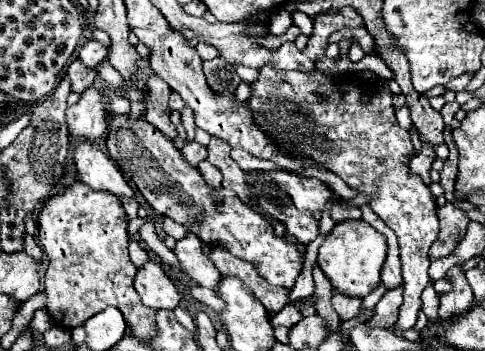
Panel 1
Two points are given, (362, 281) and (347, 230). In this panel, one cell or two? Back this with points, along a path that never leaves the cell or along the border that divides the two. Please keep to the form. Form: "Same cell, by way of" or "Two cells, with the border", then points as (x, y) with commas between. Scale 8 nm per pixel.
Same cell, by way of (352, 257)

